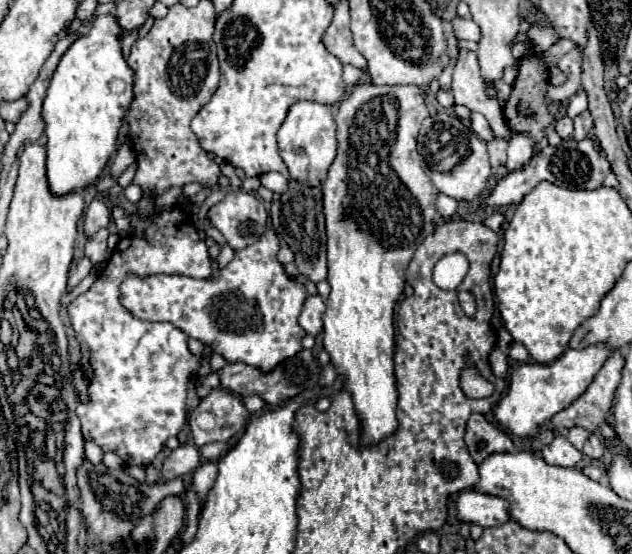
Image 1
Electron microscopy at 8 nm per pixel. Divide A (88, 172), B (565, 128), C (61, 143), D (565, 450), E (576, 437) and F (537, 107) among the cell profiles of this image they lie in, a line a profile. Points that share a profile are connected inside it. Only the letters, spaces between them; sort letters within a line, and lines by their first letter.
A C
B
D
E
F

